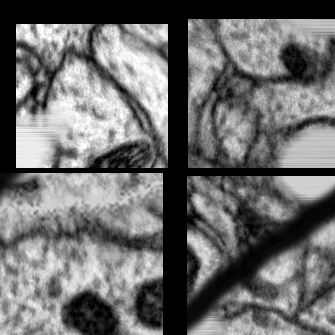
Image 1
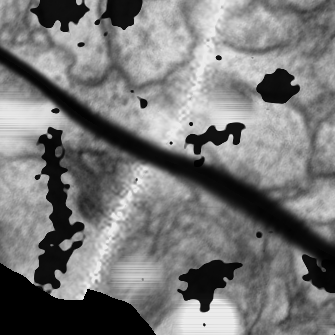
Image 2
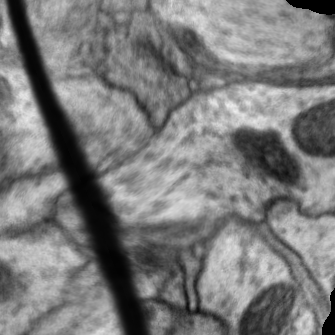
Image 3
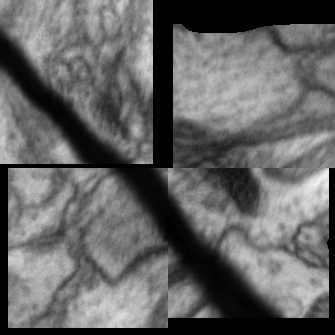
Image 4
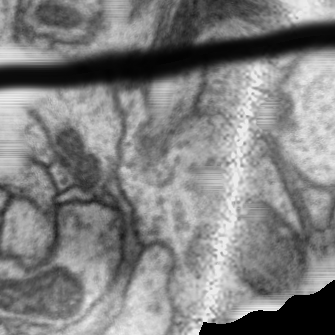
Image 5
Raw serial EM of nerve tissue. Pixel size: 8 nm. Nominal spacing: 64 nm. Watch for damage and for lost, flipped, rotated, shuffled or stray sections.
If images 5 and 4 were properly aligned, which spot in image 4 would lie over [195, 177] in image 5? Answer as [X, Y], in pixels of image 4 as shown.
[186, 181]

